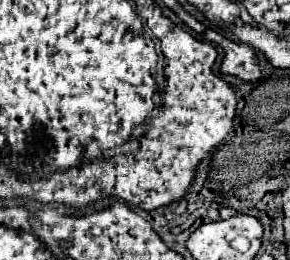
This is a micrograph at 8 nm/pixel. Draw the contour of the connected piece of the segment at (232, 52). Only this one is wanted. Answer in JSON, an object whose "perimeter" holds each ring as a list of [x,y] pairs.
{"perimeter":[[[222,38],[220,46],[224,48],[226,58],[220,64],[220,72],[228,76],[236,76],[244,82],[254,82],[260,78],[260,68],[256,66],[254,52],[246,44],[236,44]]]}

